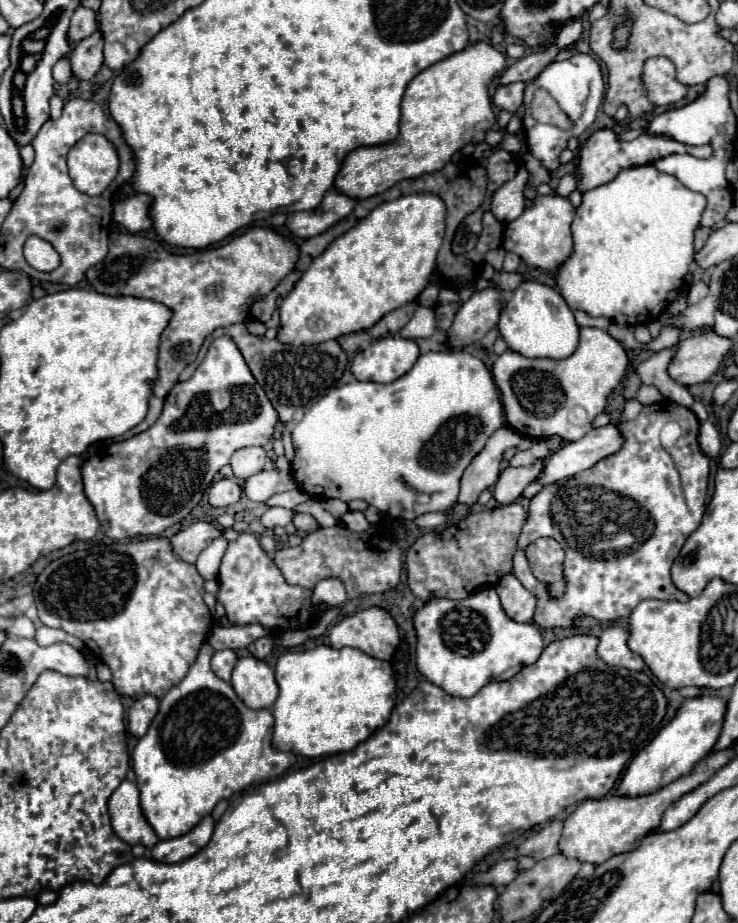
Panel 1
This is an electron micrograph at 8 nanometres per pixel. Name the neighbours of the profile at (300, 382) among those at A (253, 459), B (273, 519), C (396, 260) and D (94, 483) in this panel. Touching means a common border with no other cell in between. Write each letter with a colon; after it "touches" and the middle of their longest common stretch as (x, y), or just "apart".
A: apart
B: apart
C: touches (304, 344)
D: touches (247, 366)

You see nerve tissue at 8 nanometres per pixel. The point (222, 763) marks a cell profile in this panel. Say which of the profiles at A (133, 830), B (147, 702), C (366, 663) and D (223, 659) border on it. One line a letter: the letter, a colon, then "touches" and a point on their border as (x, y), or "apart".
A: touches (143, 812)
B: touches (152, 720)
C: touches (272, 734)
D: touches (213, 670)

